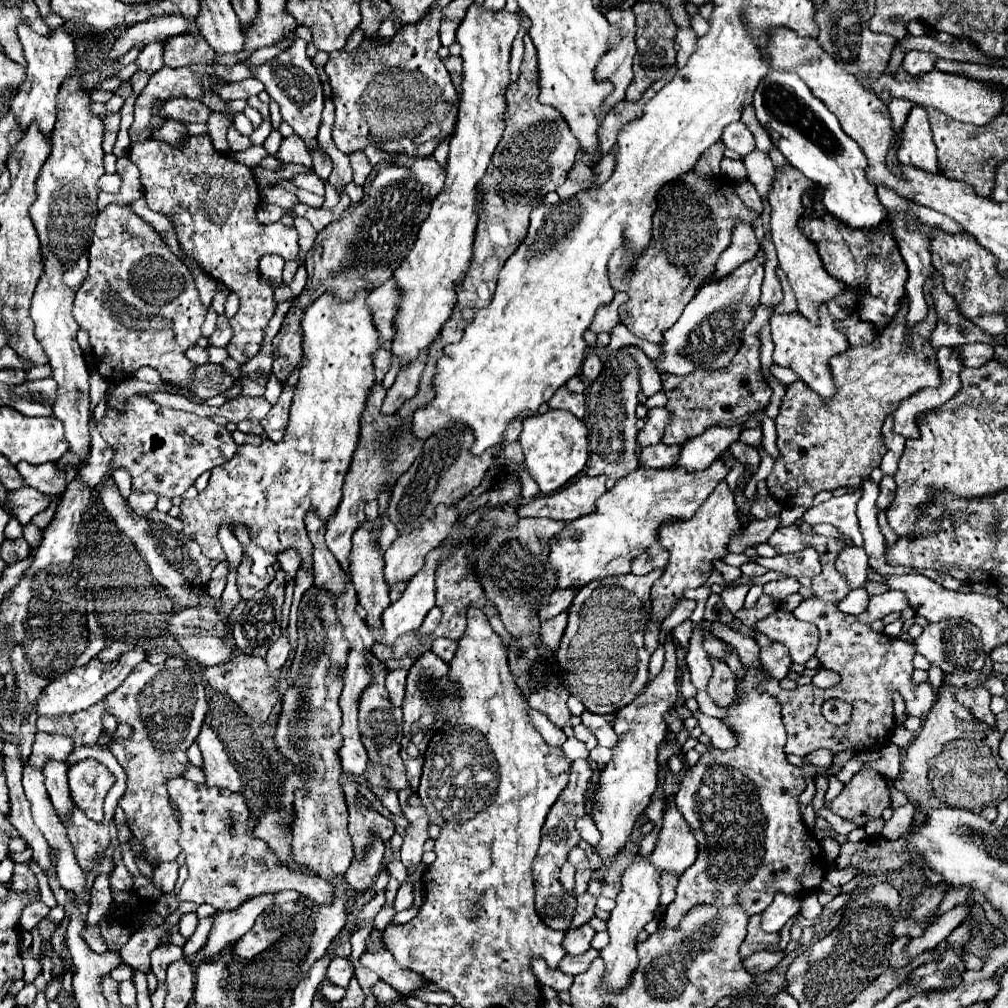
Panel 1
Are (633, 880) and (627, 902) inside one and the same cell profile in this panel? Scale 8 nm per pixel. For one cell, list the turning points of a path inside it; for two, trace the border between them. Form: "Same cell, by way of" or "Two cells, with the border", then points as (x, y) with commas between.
Same cell, by way of (628, 890)

